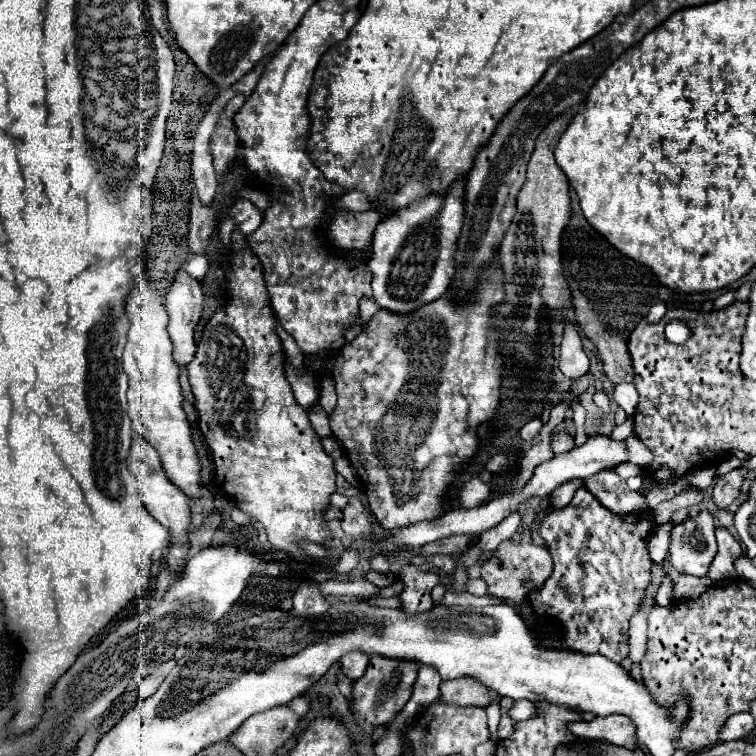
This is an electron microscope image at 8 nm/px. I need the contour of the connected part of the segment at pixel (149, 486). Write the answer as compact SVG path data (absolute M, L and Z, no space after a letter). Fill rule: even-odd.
M137 434L133 436L133 446L129 450L129 470L139 482L139 494L143 498L145 508L151 512L153 518L157 518L165 528L169 528L173 546L169 548L167 564L171 570L181 574L181 570L185 568L185 558L187 558L187 548L189 548L189 538L187 538L187 526L191 522L189 520L189 516L191 516L189 498L177 486L173 486L173 482L165 476L165 470L163 470L159 456L157 456L157 450L151 444L147 444L147 440L143 436L137 436Z

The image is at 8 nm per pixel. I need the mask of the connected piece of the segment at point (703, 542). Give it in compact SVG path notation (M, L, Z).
M701 508L697 516L673 526L667 562L679 574L691 574L697 578L707 576L715 554L715 516L707 508Z

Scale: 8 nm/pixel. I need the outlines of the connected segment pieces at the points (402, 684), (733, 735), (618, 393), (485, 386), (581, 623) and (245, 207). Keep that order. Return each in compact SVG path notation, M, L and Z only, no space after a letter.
M371 656L367 672L353 684L353 712L357 722L363 726L367 736L371 736L371 728L377 724L389 724L407 704L413 694L413 684L417 680L419 664L411 660L389 660L385 656Z
M737 712L733 714L719 732L719 742L727 742L727 740L737 740L743 738L745 734L749 734L755 728L753 716L749 712Z
M621 384L621 386L615 386L615 390L613 390L613 400L631 416L633 414L633 410L635 410L635 406L637 406L637 390L635 390L635 386L631 386L631 384Z
M497 264L497 266L489 268L489 270L485 270L485 274L481 276L481 284L477 288L475 298L469 304L465 304L465 308L463 306L455 306L451 302L449 292L447 292L439 300L429 302L429 304L425 304L425 306L421 306L415 312L405 314L405 316L397 316L397 314L387 312L387 310L381 310L381 312L377 312L371 318L371 322L363 328L363 332L353 342L343 346L343 350L341 350L341 354L339 354L339 358L337 358L335 366L333 366L333 380L337 384L337 406L333 408L333 412L329 416L329 426L331 426L333 436L343 444L343 448L347 452L347 458L357 468L357 472L359 472L359 476L361 476L361 480L365 484L365 494L369 498L371 512L377 518L377 522L383 524L383 528L393 530L393 528L399 528L399 526L409 526L409 524L419 522L419 520L433 520L433 518L437 518L443 512L441 500L445 496L447 486L453 482L453 474L455 474L457 466L461 466L463 462L467 462L475 454L475 450L477 450L475 430L477 430L479 424L483 424L483 422L493 418L495 408L499 404L501 358L497 356L497 336L493 336L493 332L489 328L491 326L489 324L489 306L493 308L501 300L505 300L505 294L503 294L501 266Z
M579 488L579 490L575 492L571 504L567 504L567 506L561 508L561 510L551 510L551 512L541 520L541 524L539 524L539 534L541 534L541 538L547 542L547 548L549 548L549 552L551 552L551 556L553 556L555 568L553 568L553 574L551 574L539 588L535 588L535 590L529 592L529 600L531 600L531 604L533 604L533 608L535 608L537 614L549 614L549 616L557 618L557 620L563 624L563 628L565 628L565 646L567 646L567 648L577 650L577 652L585 652L585 654L603 654L603 656L607 656L607 658L613 660L613 662L621 662L621 660L629 654L629 646L627 646L629 618L635 614L635 610L637 610L637 606L639 606L639 602L641 602L641 598L643 598L643 594L645 594L645 588L647 588L647 584L651 582L651 558L649 558L649 552L647 552L649 532L651 532L651 524L649 524L645 512L633 514L633 516L631 516L631 514L625 514L625 516L613 514L611 510L607 510L605 506L601 506L601 502L599 502L589 490L585 490L585 488Z
M237 200L233 210L229 212L229 216L219 226L219 238L225 242L225 246L229 246L229 236L233 232L233 228L239 226L239 230L249 236L251 232L255 232L261 226L261 220L263 220L263 212L253 202Z

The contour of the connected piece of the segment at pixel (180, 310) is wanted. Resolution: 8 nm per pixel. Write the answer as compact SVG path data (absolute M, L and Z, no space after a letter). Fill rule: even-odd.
M183 268L175 272L175 278L167 290L167 332L175 344L175 362L179 366L189 364L195 356L193 332L203 310L203 290Z

